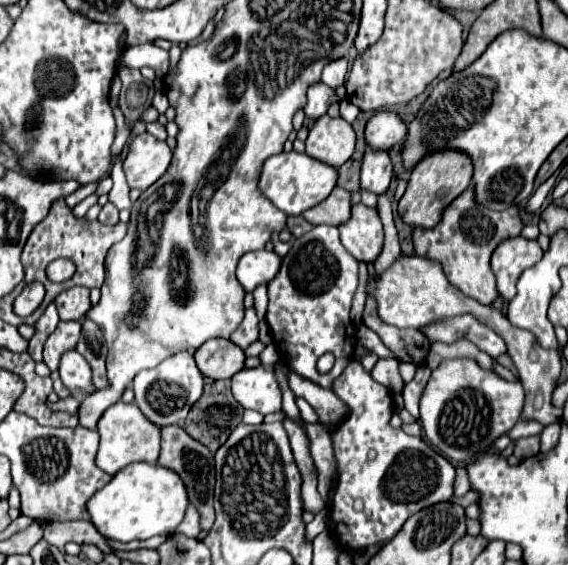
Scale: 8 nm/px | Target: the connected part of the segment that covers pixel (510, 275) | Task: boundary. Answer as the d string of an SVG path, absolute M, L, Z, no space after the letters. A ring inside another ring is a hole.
M523 236L503 240L493 256L491 256L491 270L497 278L497 290L503 298L515 298L515 282L525 268L537 264L543 256L541 246L537 240L527 240Z

